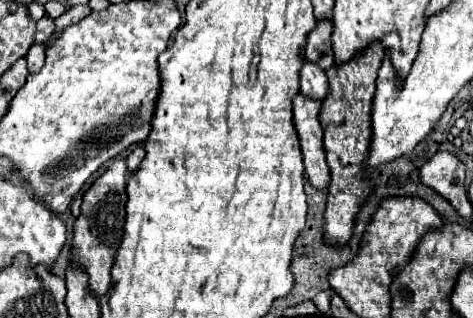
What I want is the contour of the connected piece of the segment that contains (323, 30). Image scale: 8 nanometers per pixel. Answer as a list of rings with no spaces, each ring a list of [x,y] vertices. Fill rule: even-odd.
[[[318,19],[312,33],[308,33],[306,37],[306,59],[318,63],[322,69],[334,65],[330,33],[332,33],[332,23],[328,19]]]

